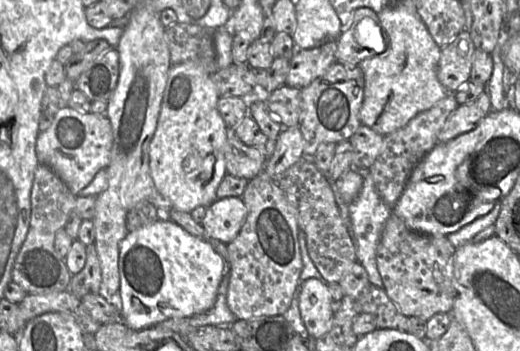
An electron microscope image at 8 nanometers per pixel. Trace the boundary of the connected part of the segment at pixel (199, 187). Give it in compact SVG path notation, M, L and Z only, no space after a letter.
M187 61L181 64L171 66L168 72L167 83L164 90L164 95L162 99L161 110L158 118L156 131L150 142L150 147L149 147L149 168L150 168L151 177L156 189L163 196L163 198L170 203L171 208L179 211L183 211L189 214L196 207L198 206L209 207L217 200L217 195L216 195L217 189L221 181L227 174L226 161L225 161L225 149L226 149L227 138L230 130L227 128L224 120L222 119L218 111L217 102L220 96L218 94L218 91L214 83L211 80L211 75L212 74L206 73L199 65L191 61Z

